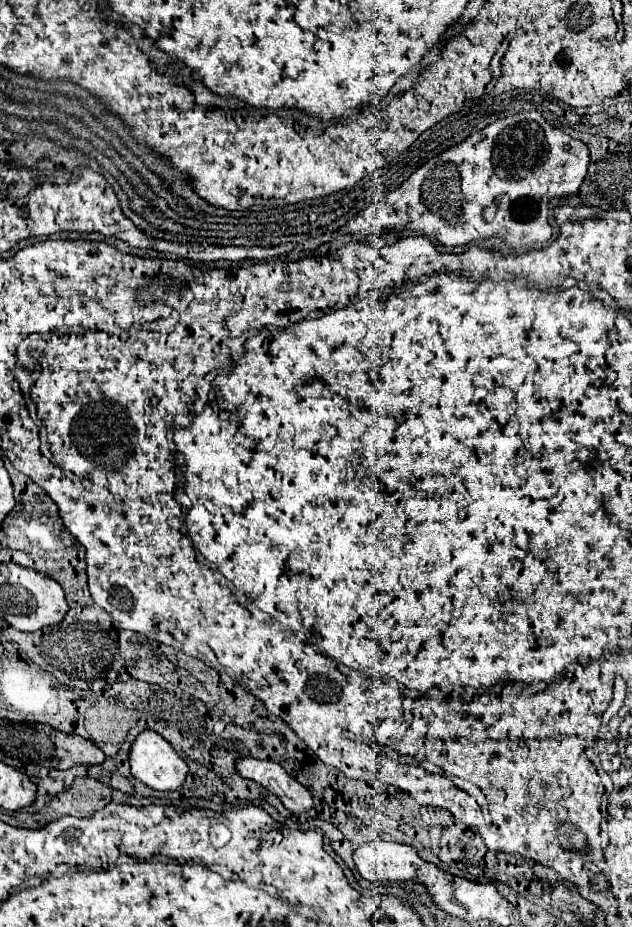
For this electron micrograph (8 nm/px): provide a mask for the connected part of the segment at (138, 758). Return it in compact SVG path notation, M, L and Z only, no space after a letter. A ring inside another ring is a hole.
M143 730L129 752L131 774L153 790L179 790L187 776L187 762L153 730Z

